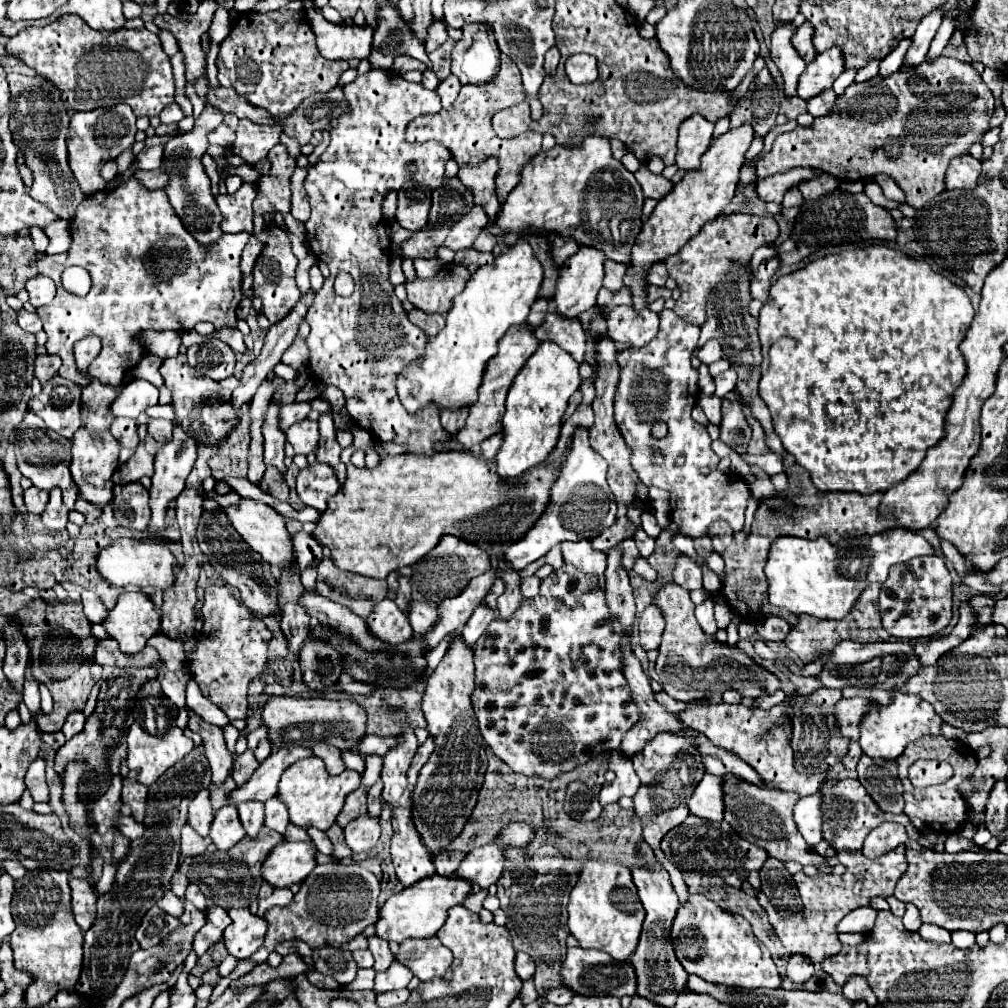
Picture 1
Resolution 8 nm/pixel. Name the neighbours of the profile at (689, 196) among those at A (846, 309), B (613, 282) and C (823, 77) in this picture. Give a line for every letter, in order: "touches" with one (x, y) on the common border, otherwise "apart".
A: apart
B: touches (624, 275)
C: apart

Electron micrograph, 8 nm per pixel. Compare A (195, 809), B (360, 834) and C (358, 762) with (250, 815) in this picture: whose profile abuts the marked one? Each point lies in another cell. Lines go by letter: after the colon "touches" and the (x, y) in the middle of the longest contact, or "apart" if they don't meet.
A: apart
B: apart
C: apart

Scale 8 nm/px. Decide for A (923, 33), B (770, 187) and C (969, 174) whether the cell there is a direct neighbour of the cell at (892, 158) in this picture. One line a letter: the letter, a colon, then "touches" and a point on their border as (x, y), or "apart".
A: touches (917, 64)
B: touches (785, 170)
C: touches (948, 167)

